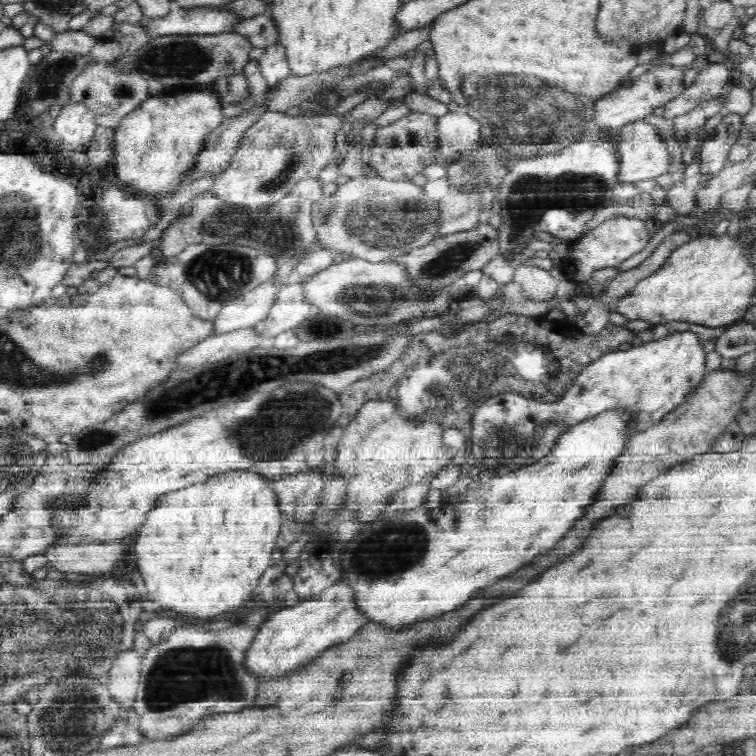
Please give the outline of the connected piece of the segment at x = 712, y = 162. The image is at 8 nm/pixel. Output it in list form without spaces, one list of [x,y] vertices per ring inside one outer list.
[[[736,112],[723,114],[714,134],[702,140],[697,157],[700,174],[716,174],[728,163],[730,147],[745,135],[742,118],[743,116]]]

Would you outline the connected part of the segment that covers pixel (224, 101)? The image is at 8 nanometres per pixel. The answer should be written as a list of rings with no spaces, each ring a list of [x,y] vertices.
[[[243,70],[234,74],[220,75],[220,78],[214,78],[205,85],[209,86],[210,92],[217,97],[221,108],[238,106],[242,100],[246,102],[252,98],[250,78]]]

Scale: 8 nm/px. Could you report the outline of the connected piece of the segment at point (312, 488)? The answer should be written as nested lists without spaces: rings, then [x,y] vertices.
[[[310,469],[272,480],[280,496],[284,517],[308,519],[318,508],[318,494],[323,483],[322,469]]]

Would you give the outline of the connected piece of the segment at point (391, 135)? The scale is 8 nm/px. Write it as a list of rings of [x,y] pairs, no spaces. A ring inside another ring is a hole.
[[[411,109],[410,114],[404,114],[392,120],[387,126],[378,128],[368,148],[369,160],[366,169],[385,179],[402,180],[424,172],[432,164],[443,163],[440,153],[439,122],[439,116]]]

